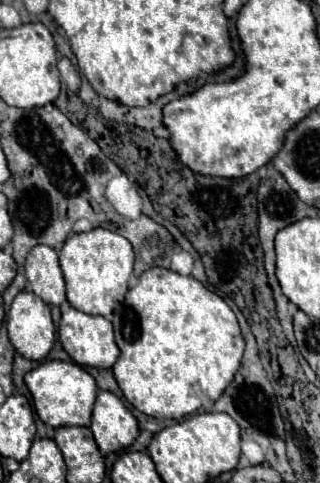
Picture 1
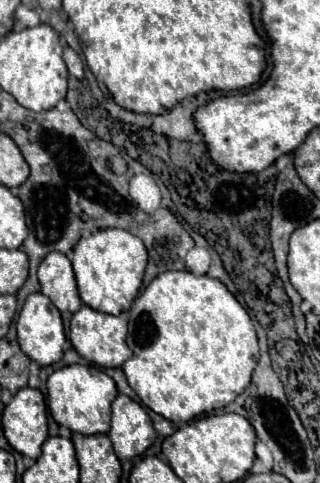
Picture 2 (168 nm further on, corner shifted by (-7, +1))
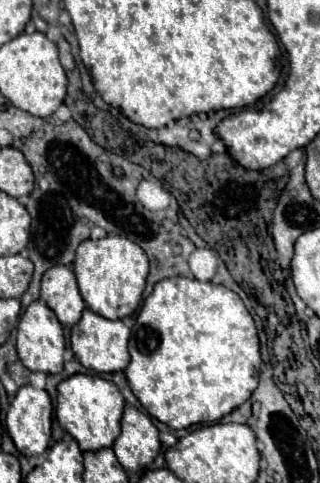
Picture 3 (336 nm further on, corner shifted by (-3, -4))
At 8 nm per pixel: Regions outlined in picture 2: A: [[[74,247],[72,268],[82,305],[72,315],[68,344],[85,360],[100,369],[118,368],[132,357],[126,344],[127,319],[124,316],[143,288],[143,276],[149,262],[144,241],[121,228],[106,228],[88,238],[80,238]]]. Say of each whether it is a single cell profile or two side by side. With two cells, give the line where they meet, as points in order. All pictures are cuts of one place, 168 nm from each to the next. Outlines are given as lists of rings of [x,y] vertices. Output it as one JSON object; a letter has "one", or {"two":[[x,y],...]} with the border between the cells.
{"A":{"two":[[82,303],[98,311],[113,315],[123,315]]}}

